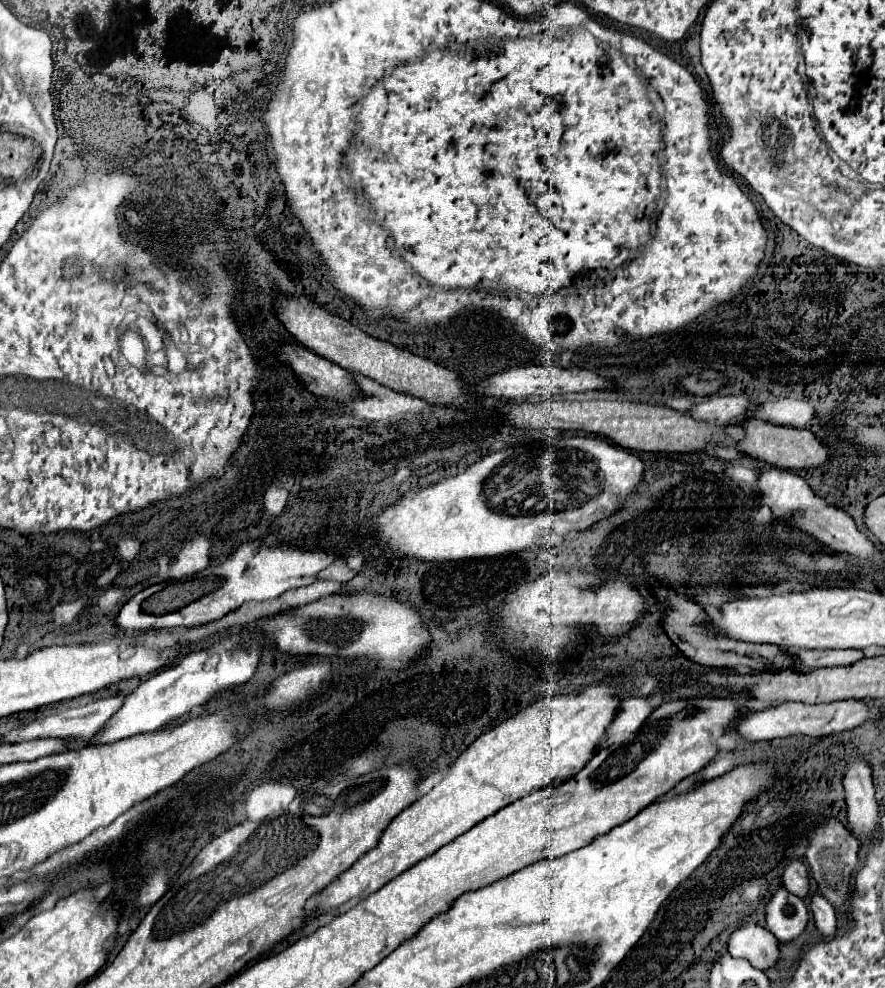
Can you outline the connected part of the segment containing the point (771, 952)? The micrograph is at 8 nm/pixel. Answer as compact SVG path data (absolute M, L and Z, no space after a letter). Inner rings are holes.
M742 926L732 932L728 952L734 958L746 958L758 970L774 968L780 960L780 948L774 934L762 926Z

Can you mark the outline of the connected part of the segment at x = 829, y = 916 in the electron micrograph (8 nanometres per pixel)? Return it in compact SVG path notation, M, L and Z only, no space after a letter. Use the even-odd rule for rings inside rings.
M812 894L812 898L810 898L810 910L814 912L816 928L820 930L820 934L822 934L824 938L836 936L838 920L836 920L836 910L832 908L832 904L830 904L824 896Z

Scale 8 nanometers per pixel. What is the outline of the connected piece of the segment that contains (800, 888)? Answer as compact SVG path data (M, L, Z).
M792 862L784 870L784 886L800 898L810 896L810 878L808 878L808 870L802 862Z

